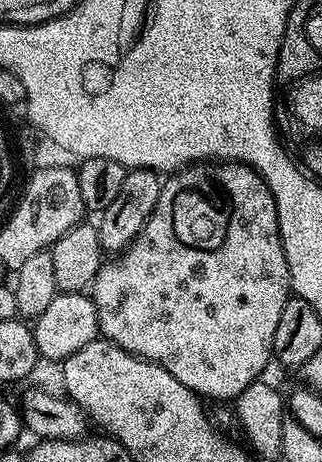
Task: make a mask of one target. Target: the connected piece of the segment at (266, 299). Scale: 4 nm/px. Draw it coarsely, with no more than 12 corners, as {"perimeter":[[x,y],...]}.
{"perimeter":[[252,167],[167,178],[92,284],[101,338],[206,401],[291,297]]}

